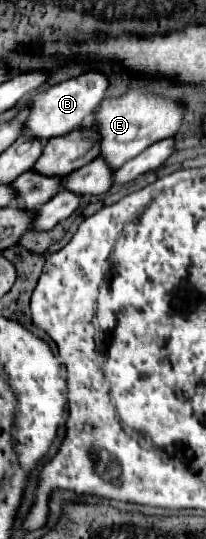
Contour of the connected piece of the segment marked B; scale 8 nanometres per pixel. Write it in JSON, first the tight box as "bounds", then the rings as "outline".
{"bounds":[24,72,108,140],"outline":[[[88,72],[78,78],[70,78],[62,84],[48,88],[46,92],[38,92],[34,98],[26,102],[28,118],[24,120],[24,132],[34,134],[38,140],[50,140],[56,136],[64,136],[82,126],[82,122],[98,108],[104,92],[108,90],[108,78],[100,72]]]}

